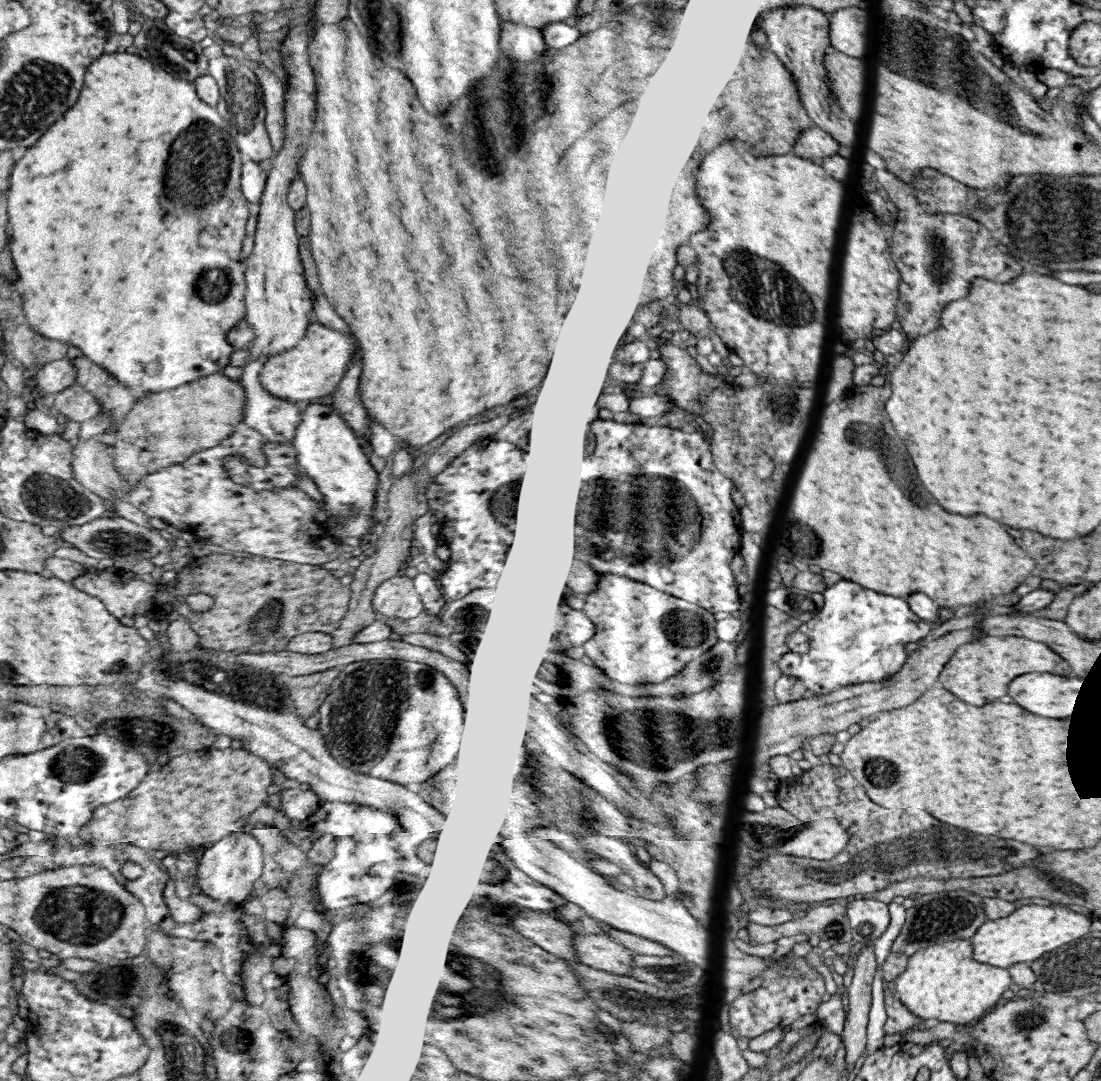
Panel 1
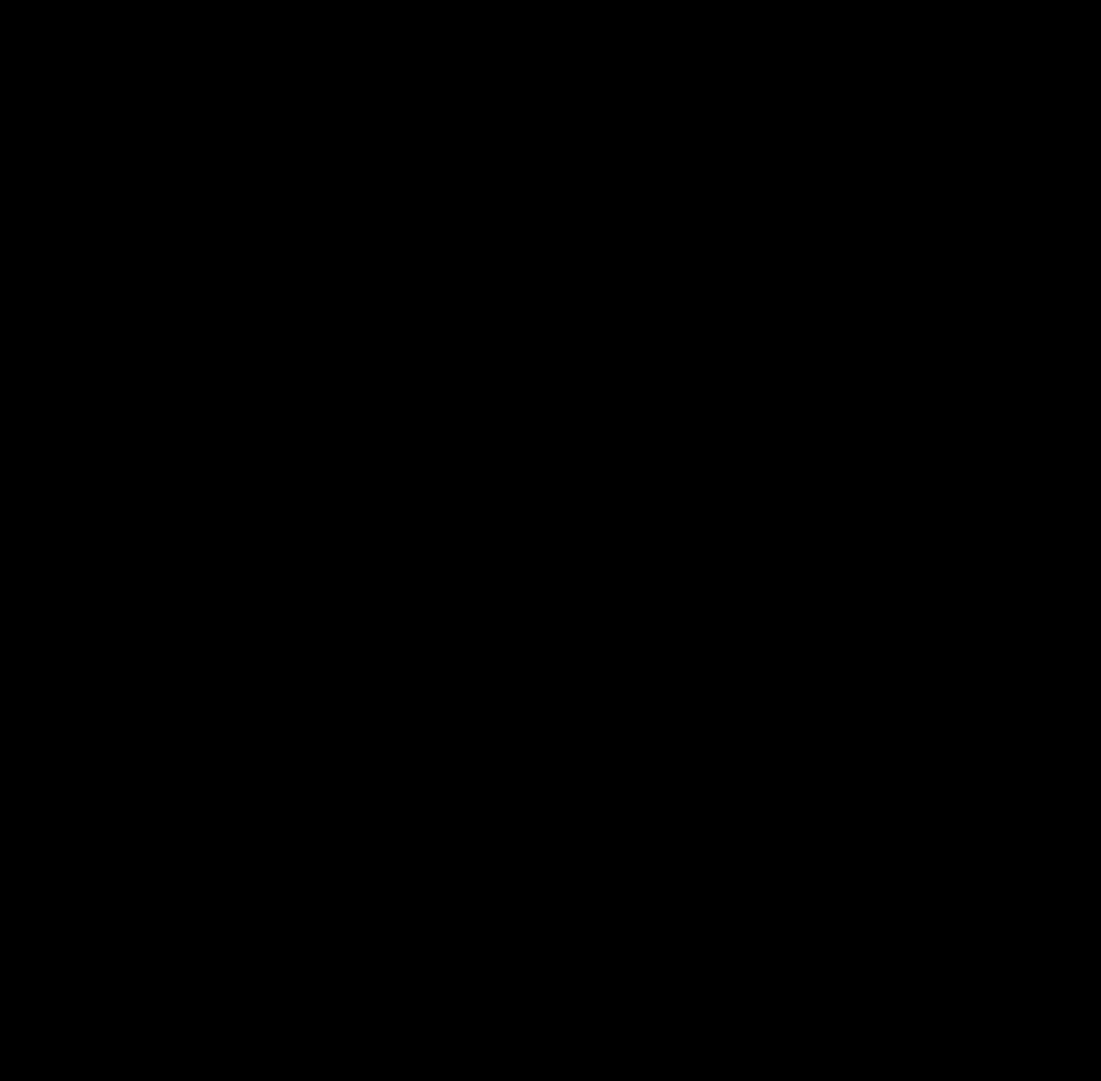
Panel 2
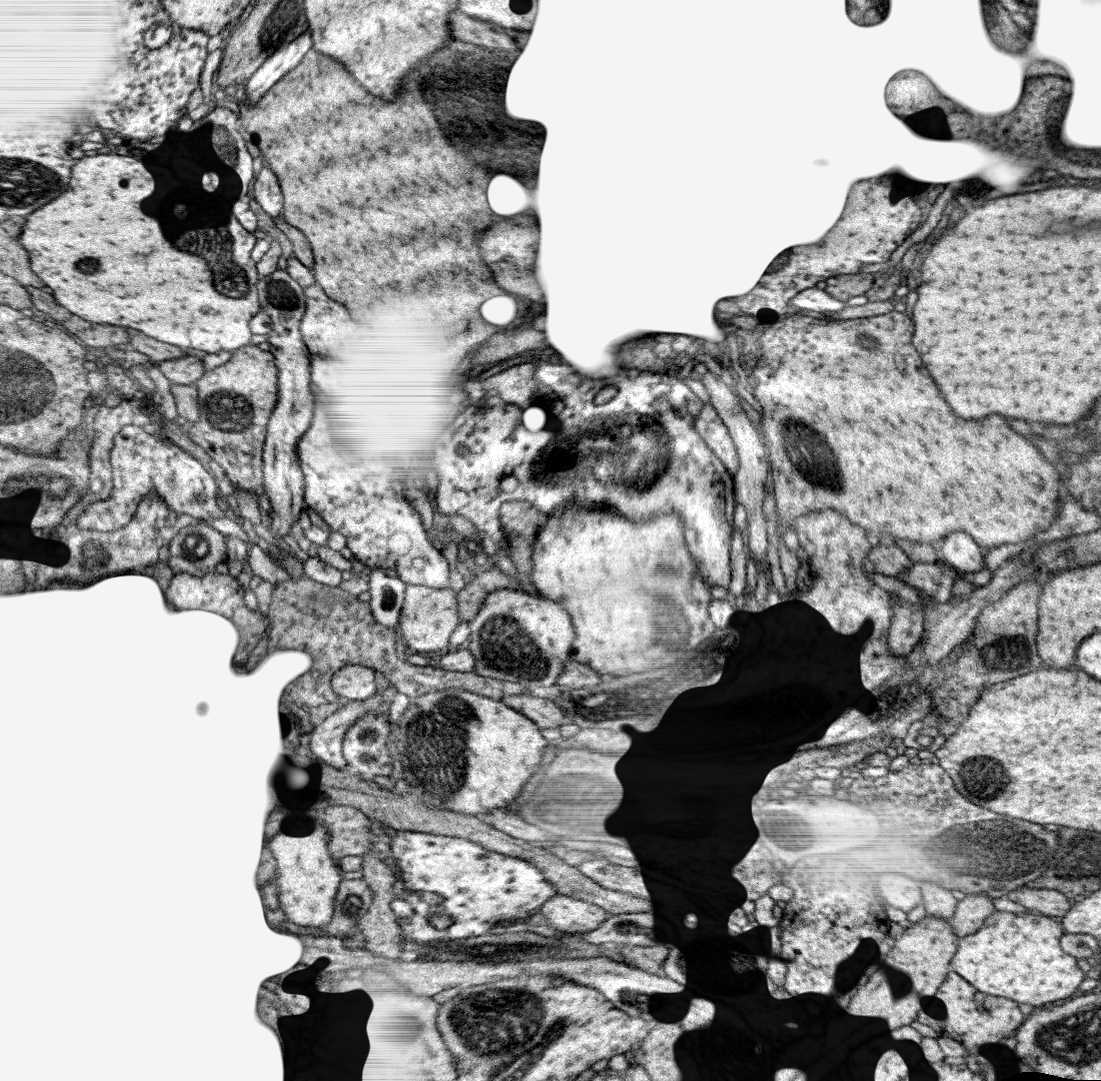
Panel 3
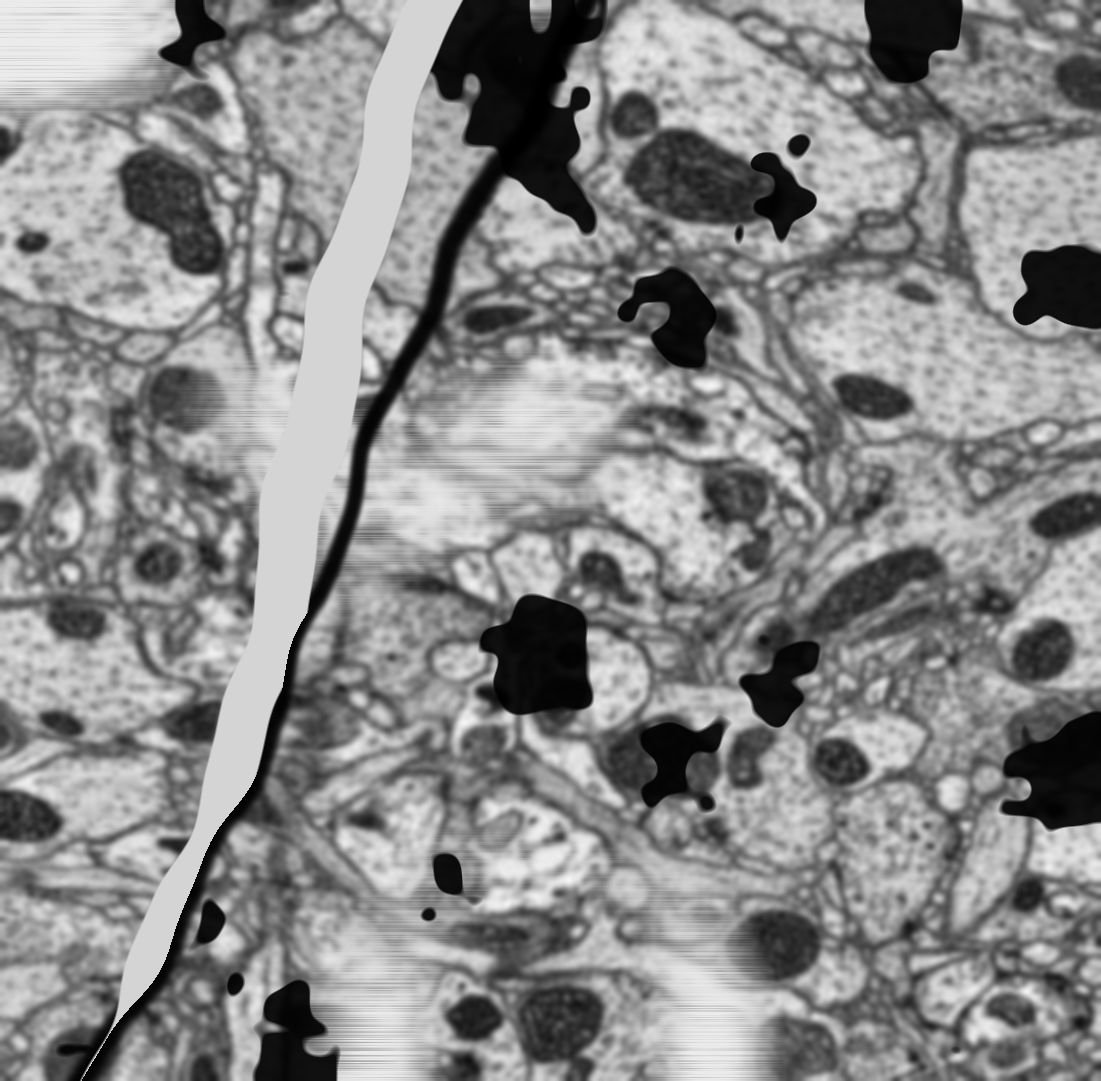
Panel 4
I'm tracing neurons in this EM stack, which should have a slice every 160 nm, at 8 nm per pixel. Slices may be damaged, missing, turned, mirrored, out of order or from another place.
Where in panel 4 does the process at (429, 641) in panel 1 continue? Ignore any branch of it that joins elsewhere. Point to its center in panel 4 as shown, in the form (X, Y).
(660, 655)

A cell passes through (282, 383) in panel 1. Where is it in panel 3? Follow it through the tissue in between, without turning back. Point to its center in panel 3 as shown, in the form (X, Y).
(329, 328)

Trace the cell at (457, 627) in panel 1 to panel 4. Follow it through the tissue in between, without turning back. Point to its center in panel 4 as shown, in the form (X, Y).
(629, 572)

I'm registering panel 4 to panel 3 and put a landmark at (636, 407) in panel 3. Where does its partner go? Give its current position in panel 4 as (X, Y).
(678, 388)

